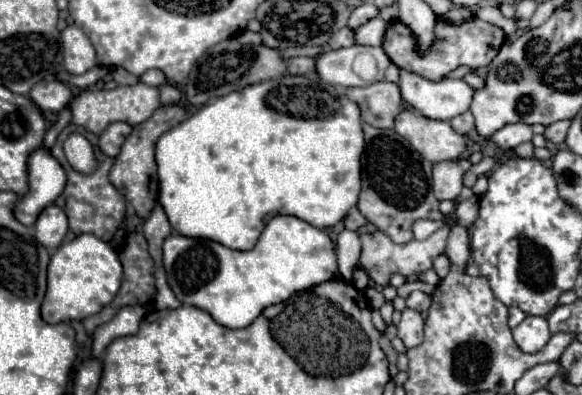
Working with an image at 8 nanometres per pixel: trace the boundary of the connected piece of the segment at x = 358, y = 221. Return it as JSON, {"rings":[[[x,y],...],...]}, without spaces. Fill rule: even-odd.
{"rings":[[[353,207],[353,209],[347,213],[347,217],[345,217],[345,227],[351,229],[351,231],[357,231],[359,227],[365,227],[365,225],[369,225],[369,221],[359,213],[359,209]]]}

